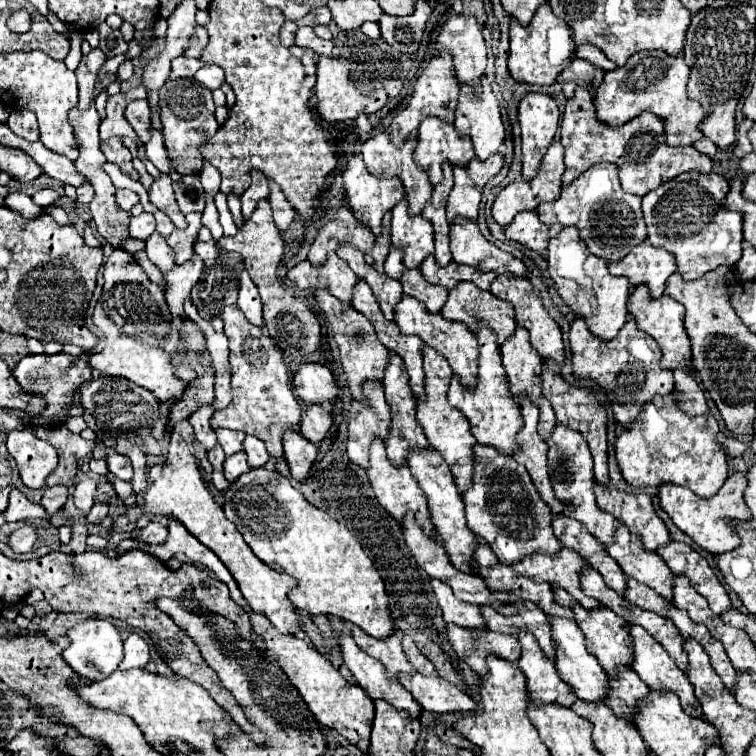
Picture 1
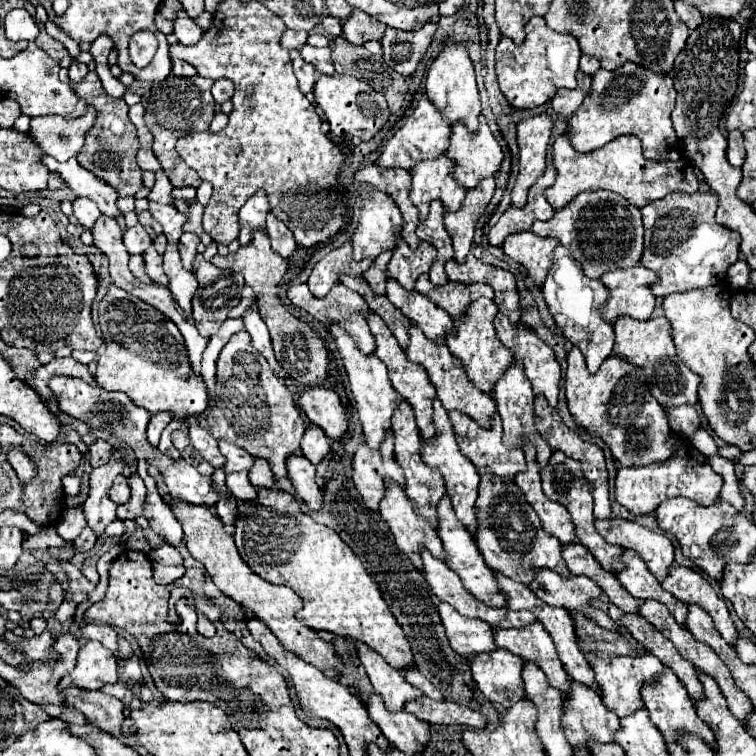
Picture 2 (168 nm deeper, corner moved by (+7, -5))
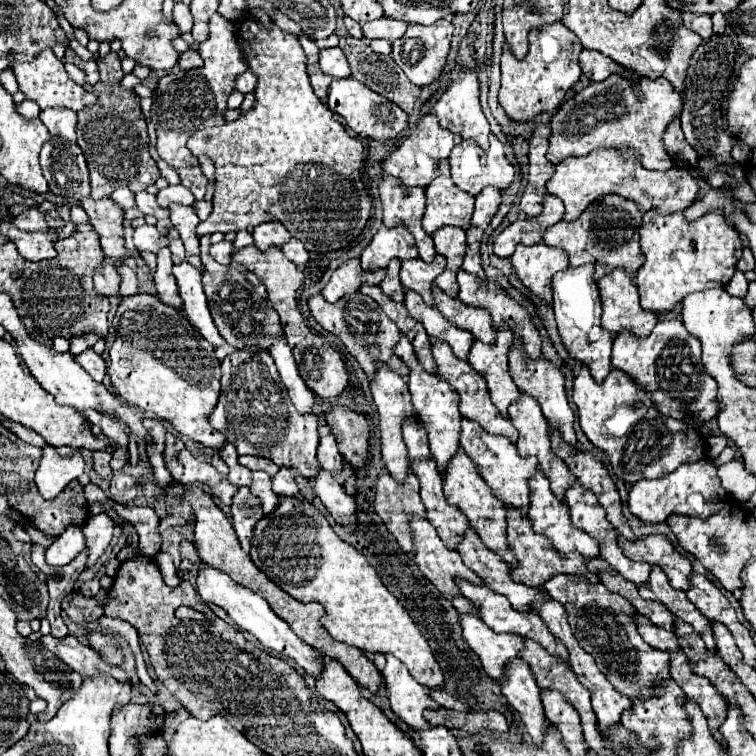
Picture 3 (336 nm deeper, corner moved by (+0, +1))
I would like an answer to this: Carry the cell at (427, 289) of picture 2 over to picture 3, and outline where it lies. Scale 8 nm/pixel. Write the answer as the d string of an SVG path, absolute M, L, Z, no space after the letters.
M432 286L432 296L434 296L434 302L436 302L436 308L454 326L470 330L474 334L474 338L478 338L486 344L494 342L492 320L490 320L490 312L486 312L486 308L466 308L466 304L462 304L462 300L450 298L438 286Z

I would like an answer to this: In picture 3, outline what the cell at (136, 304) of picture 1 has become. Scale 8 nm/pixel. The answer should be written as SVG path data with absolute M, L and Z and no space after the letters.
M134 294L122 298L112 324L116 328L116 340L108 350L108 374L116 394L124 402L140 406L160 420L168 420L180 434L186 434L192 440L214 450L222 448L226 444L226 438L208 422L208 414L214 410L220 396L220 362L214 356L212 344L198 336L198 330L186 316L182 316L176 308L162 304L160 298L152 294Z

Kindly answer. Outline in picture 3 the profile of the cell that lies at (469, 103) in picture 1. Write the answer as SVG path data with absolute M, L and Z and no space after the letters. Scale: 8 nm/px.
M494 134L490 136L490 148L488 150L478 148L478 144L474 144L474 140L462 140L450 152L448 162L450 162L450 168L452 168L454 184L460 190L464 190L464 192L468 192L472 196L476 196L486 186L494 186L498 190L504 190L514 180L514 166L508 162L508 158L504 154L504 144Z

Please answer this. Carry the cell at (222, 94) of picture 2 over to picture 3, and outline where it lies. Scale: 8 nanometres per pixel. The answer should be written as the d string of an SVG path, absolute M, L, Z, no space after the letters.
M244 72L242 76L238 76L238 80L236 80L236 86L234 86L238 92L242 92L242 94L248 94L248 92L252 92L254 88L256 88L256 76L252 74L252 72Z

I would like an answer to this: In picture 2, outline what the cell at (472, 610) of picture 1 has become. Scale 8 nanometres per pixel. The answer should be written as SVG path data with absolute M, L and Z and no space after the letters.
M441 602L439 616L441 616L441 622L445 626L451 648L457 654L461 654L463 658L473 660L477 654L493 652L497 648L497 644L493 640L493 628L487 626L487 622L461 616L447 602Z

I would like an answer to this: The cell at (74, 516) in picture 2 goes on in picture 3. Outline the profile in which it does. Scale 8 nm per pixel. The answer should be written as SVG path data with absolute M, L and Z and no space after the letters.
M66 528L66 532L62 532L62 536L58 536L54 544L46 550L46 562L54 568L60 568L68 564L78 552L82 552L84 546L86 542L82 528Z

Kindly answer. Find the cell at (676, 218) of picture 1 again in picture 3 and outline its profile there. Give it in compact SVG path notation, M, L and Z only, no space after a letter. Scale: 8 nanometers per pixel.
M656 208L644 214L642 228L640 228L640 246L642 246L642 252L646 254L646 262L636 272L636 286L640 290L642 308L654 310L656 314L672 310L690 292L726 286L736 272L736 264L742 258L742 248L744 248L740 232L732 228L718 210L710 210L702 218L688 222L684 218L684 212L662 214Z

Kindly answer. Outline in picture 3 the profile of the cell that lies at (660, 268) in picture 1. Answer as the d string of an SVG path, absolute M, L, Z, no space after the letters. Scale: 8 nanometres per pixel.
M616 268L598 282L602 298L602 328L620 332L630 328L638 336L648 336L658 322L654 312L642 312L638 286L624 268Z

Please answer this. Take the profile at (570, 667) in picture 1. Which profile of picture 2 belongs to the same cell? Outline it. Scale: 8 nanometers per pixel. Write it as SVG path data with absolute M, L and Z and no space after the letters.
M573 682L571 686L571 698L565 700L565 714L563 714L563 732L571 748L585 748L589 752L591 742L615 742L615 732L619 730L619 718L615 712L607 710L603 706L603 700L595 690L587 686L579 686L579 682Z

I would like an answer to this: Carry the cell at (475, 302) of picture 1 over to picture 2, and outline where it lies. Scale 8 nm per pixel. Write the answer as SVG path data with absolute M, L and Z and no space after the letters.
M479 298L479 302L471 304L471 310L467 310L467 318L463 318L463 322L455 322L457 334L447 338L447 348L451 350L451 354L455 354L455 358L461 360L469 380L485 394L491 394L495 390L497 380L513 362L511 352L499 342L495 334L495 328L493 328L495 316L497 316L495 302L489 298Z

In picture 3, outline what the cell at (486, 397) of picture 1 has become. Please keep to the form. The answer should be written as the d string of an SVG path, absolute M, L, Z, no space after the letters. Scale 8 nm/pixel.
M462 418L462 432L460 432L460 446L464 448L464 452L478 464L478 470L482 474L482 478L486 480L486 484L492 488L494 496L498 496L504 504L520 508L522 514L526 516L528 512L528 478L536 472L538 468L538 460L534 456L518 456L516 446L506 440L504 436L492 436L488 434L478 422Z

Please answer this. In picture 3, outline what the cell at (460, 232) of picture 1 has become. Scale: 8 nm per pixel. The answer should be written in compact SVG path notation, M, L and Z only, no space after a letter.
M460 268L460 270L458 270L458 286L460 286L460 294L458 294L458 298L460 298L464 304L468 304L468 306L488 308L490 314L492 314L492 326L494 326L494 328L500 328L502 322L506 322L508 328L520 332L528 356L530 356L530 358L538 358L538 356L540 356L540 334L538 334L536 326L532 324L528 310L526 310L522 304L518 304L512 296L508 296L506 290L504 290L500 284L490 282L490 280L480 280L478 276L468 274L468 272L464 272L464 270Z

